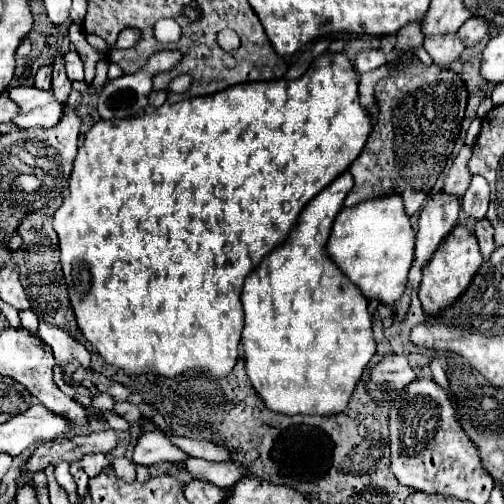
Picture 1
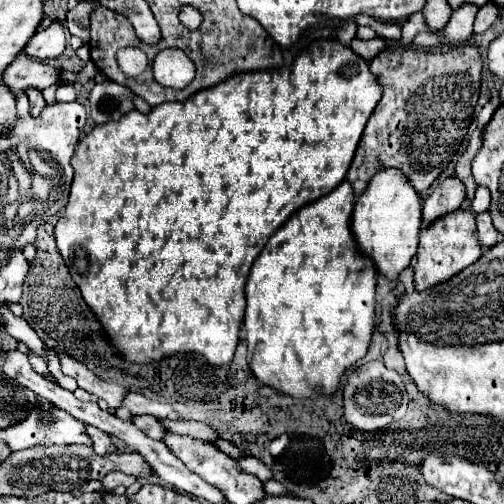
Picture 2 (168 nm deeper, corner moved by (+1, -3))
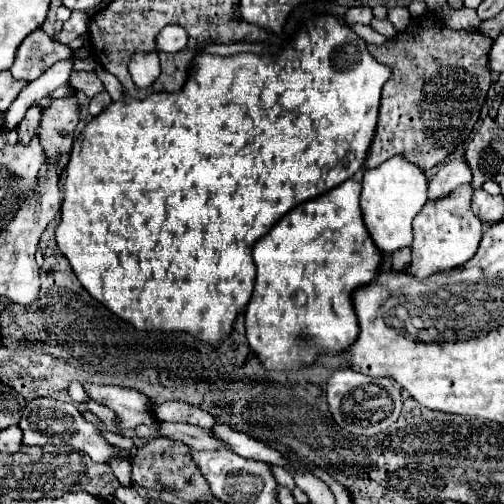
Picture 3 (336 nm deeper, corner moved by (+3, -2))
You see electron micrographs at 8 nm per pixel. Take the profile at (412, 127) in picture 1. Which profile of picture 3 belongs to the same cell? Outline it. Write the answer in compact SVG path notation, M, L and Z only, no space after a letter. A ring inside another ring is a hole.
M437 15L417 19L417 31L397 33L391 41L383 45L369 45L371 55L393 69L391 79L383 87L381 111L377 123L377 135L367 155L367 169L373 169L393 155L403 155L407 161L415 163L419 169L429 171L439 165L447 155L451 155L473 131L479 119L481 107L485 103L487 91L491 87L491 73L487 67L487 55L493 39L479 31L453 31L441 23Z

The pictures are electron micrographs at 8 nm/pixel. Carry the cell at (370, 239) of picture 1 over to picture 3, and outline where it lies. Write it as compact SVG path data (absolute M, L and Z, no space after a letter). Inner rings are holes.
M393 157L381 163L381 167L375 167L373 171L363 173L363 191L361 191L361 211L363 211L363 221L367 225L367 231L371 233L375 245L383 253L391 253L393 249L409 247L413 241L411 233L411 223L413 217L421 211L421 207L427 201L427 177L425 173L401 159Z

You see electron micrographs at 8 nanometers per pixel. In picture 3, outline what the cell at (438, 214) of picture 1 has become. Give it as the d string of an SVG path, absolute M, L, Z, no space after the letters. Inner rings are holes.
M463 157L451 159L439 167L439 171L429 181L429 199L447 197L453 189L463 183L471 183L471 171Z

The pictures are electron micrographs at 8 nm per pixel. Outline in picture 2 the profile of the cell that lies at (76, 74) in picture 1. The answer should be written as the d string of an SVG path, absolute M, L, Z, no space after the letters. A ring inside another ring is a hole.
M17 56L11 66L3 74L3 82L9 84L11 92L27 90L29 86L35 86L39 90L55 84L61 78L63 68L43 64L43 62L31 62L23 56Z

